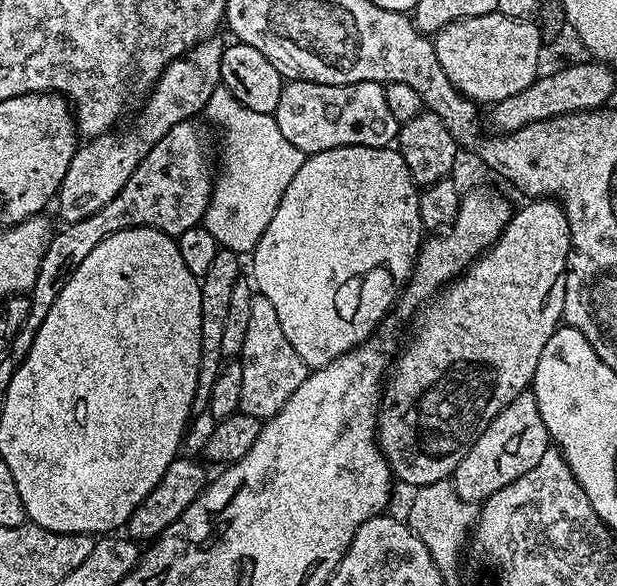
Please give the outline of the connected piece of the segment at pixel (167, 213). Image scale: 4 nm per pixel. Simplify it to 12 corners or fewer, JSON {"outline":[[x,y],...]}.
{"outline":[[189,121],[149,148],[125,188],[52,233],[20,339],[35,335],[101,240],[202,223],[213,169]]}

